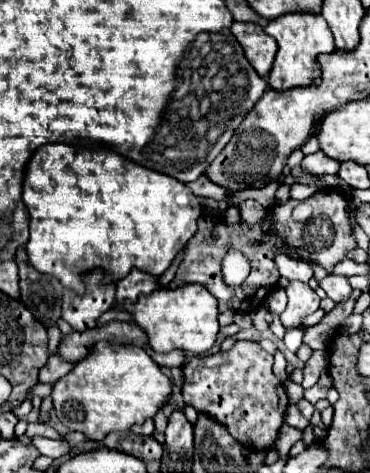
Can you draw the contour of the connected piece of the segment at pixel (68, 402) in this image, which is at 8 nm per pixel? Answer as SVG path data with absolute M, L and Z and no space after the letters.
M97 342L51 390L53 408L61 424L85 434L93 442L101 442L109 432L123 432L135 424L143 424L155 416L169 394L171 380L151 362L147 352L135 350L135 346L111 346L111 342Z

